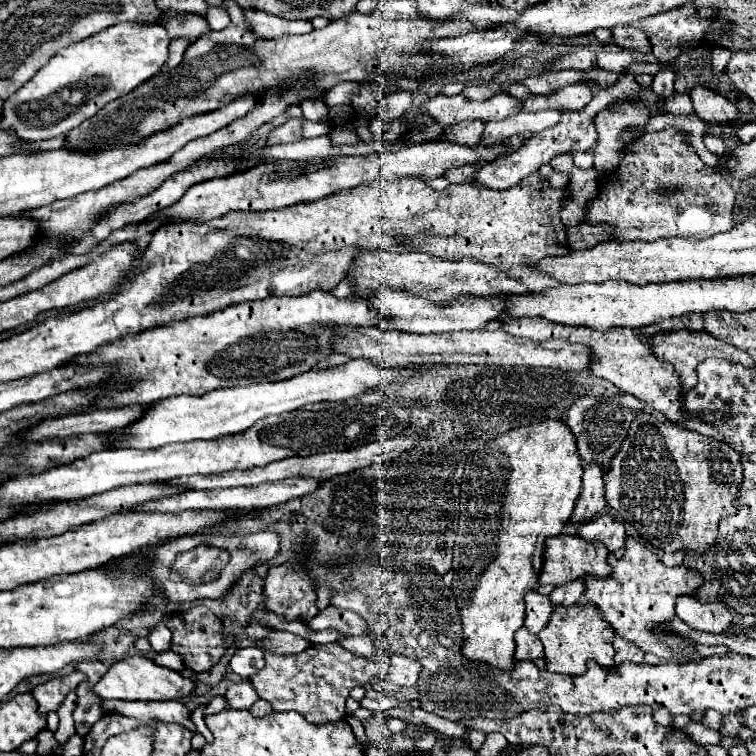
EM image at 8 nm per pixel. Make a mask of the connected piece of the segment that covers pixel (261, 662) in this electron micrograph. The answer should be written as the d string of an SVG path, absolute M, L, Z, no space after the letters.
M239 648L231 662L229 662L231 670L237 672L243 678L251 678L255 672L265 668L265 658L263 658L263 650L261 648Z

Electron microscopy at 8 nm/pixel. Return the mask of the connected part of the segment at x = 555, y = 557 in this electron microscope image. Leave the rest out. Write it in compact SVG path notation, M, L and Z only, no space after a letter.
M555 536L547 540L545 548L545 562L543 562L543 572L539 582L541 584L551 584L551 586L563 586L571 580L585 580L587 576L595 578L607 578L611 576L611 566L607 564L607 548L597 542L587 542L581 540L579 536Z

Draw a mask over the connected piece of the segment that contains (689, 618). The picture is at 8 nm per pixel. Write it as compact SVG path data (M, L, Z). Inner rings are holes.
M695 596L677 598L677 616L691 628L711 634L723 634L733 622L733 614L727 606L721 602L701 604Z

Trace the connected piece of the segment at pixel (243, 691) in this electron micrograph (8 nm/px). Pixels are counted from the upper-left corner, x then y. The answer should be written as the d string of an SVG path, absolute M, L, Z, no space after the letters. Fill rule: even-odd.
M237 682L229 686L229 690L225 692L225 700L227 710L249 710L253 702L259 700L259 696L249 682Z

